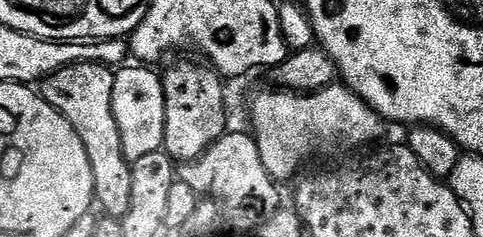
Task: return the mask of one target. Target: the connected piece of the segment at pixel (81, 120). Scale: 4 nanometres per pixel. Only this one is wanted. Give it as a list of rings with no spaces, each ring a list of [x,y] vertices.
[[[77,62],[62,67],[56,74],[51,75],[47,82],[52,89],[52,107],[67,118],[86,148],[96,185],[95,201],[105,210],[103,213],[107,217],[122,220],[126,212],[130,212],[132,171],[130,162],[124,157],[120,128],[112,111],[115,78],[115,73],[99,62]]]

